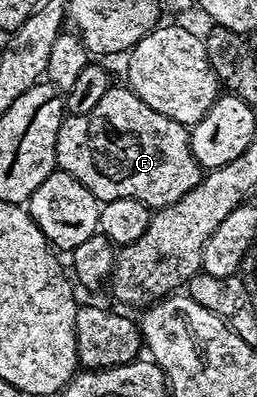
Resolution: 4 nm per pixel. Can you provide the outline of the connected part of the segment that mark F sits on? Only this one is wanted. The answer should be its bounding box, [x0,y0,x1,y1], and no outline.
[55,84,205,211]

